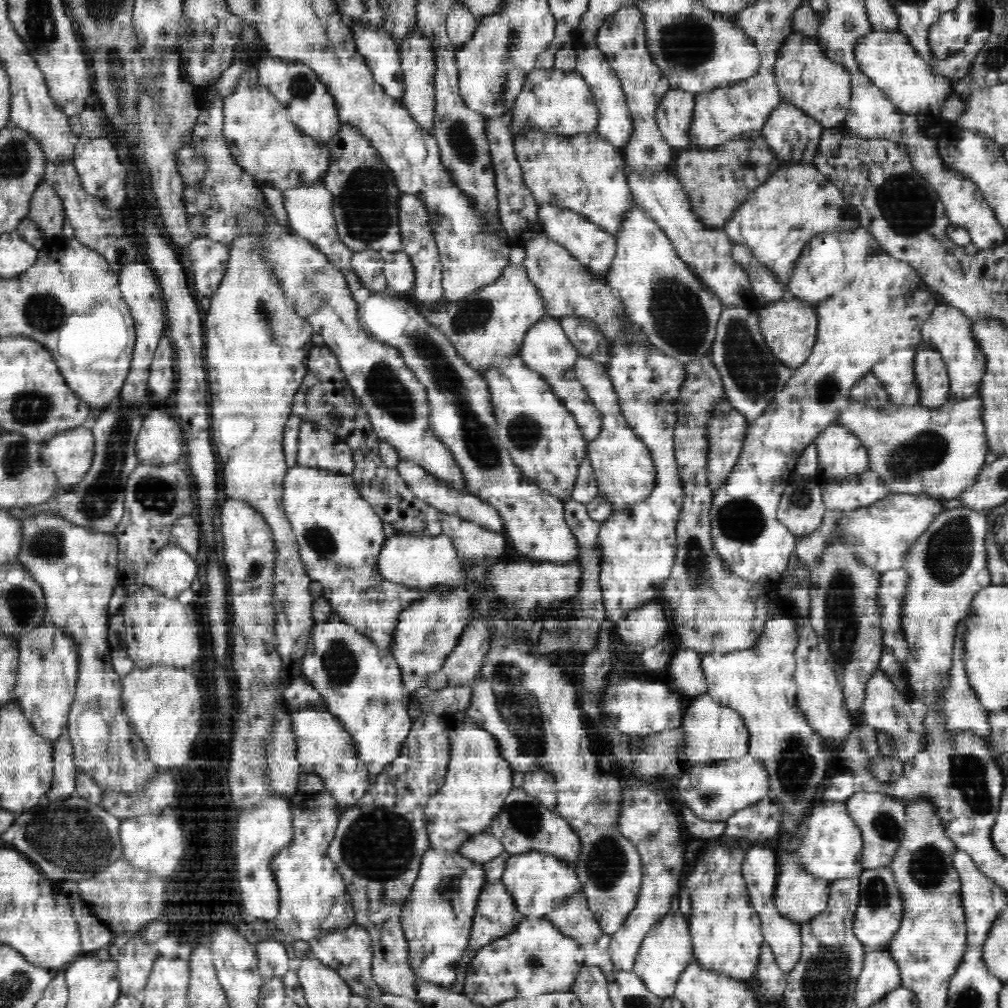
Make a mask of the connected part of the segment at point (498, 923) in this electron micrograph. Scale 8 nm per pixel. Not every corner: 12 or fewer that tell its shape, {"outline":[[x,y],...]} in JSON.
{"outline":[[486,883],[468,948],[458,962],[462,993],[471,960],[513,932],[525,916],[504,883]]}

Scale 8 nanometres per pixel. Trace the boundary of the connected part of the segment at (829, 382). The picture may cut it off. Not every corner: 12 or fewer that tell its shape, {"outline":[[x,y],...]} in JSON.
{"outline":[[874,256],[818,312],[818,340],[710,511],[726,571],[764,586],[797,536],[777,506],[853,385],[920,345],[916,269]]}

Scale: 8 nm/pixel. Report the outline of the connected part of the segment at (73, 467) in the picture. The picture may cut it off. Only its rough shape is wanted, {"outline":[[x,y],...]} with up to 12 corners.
{"outline":[[90,428],[54,434],[40,444],[58,484],[74,487],[96,454]]}

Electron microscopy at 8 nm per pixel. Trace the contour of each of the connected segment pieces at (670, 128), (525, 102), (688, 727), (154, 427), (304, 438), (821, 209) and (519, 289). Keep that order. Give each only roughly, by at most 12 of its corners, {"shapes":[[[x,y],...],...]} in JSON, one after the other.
{"shapes":[[[670,90],[658,126],[676,155],[691,138],[695,95]],[[534,68],[513,108],[517,128],[593,132],[599,116],[575,69]],[[707,692],[681,718],[690,764],[740,758],[749,732],[740,713]],[[168,412],[146,414],[139,462],[182,456],[182,430]],[[303,421],[297,464],[350,475],[350,448]],[[812,162],[774,170],[726,223],[788,286],[819,235],[862,229]],[[525,264],[429,320],[482,374],[547,314]]]}

